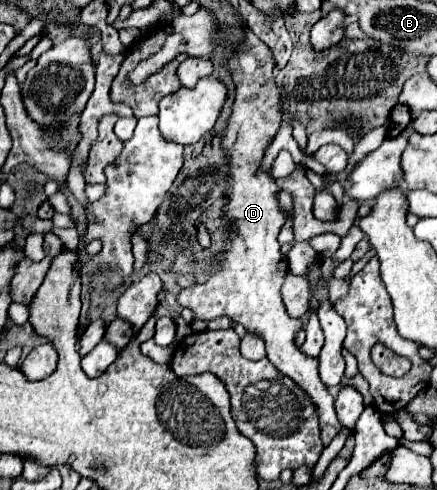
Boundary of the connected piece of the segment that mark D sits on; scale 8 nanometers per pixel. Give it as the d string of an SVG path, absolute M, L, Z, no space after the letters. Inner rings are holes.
M244 21L242 27L246 31L246 37L242 45L234 51L234 55L228 59L228 71L236 85L236 97L228 127L222 135L222 147L226 157L230 159L230 177L228 189L224 193L226 203L222 207L222 213L232 229L228 229L228 243L224 247L224 253L208 259L216 267L216 271L212 271L212 277L208 277L208 281L202 285L182 289L178 295L178 303L182 307L190 307L196 319L210 321L216 317L228 317L234 323L244 325L248 333L260 335L260 339L264 339L272 365L310 395L320 419L322 443L330 445L340 427L334 398L326 391L326 385L318 377L318 359L306 357L294 345L294 335L302 329L302 321L288 317L280 297L280 287L288 273L288 263L280 255L280 243L276 241L276 237L288 215L278 203L280 187L270 175L270 169L260 173L264 153L274 141L274 135L278 133L282 123L280 89L274 81L274 59L270 49L246 27ZM246 51L248 61L240 61Z

